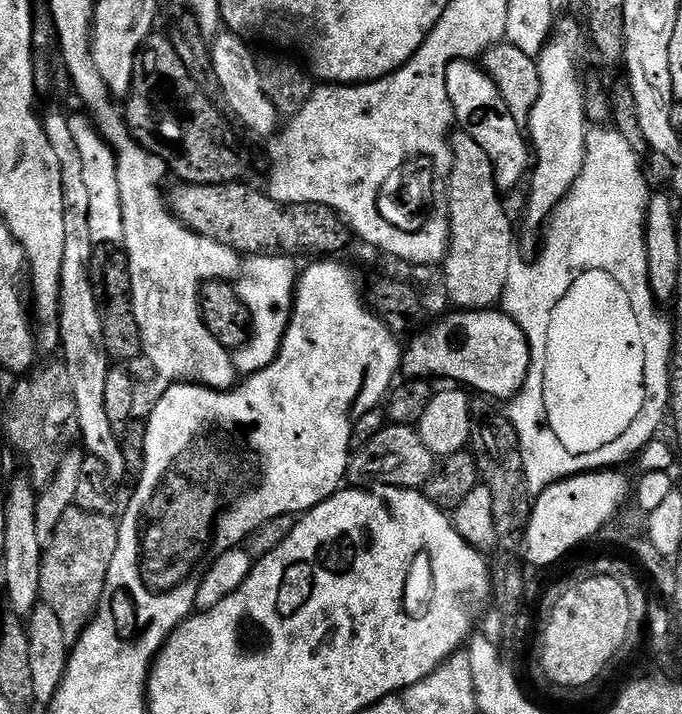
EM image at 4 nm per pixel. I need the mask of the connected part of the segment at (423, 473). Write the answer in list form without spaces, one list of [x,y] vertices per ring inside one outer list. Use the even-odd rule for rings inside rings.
[[[392,424],[385,426],[367,445],[359,449],[351,457],[348,465],[347,479],[356,486],[368,486],[373,480],[376,484],[389,484],[392,490],[420,490],[424,483],[431,478],[434,471],[434,457],[422,442],[419,431],[415,427],[405,426],[403,424]]]

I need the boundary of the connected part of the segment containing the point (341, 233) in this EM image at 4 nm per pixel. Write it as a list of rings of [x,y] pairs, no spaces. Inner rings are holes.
[[[176,182],[166,192],[166,199],[173,216],[192,232],[210,238],[219,244],[230,246],[233,250],[248,256],[312,256],[308,258],[332,258],[348,244],[350,231],[344,220],[332,209],[318,205],[292,205],[275,201],[267,191],[247,188],[244,182],[225,182],[220,184],[191,184]]]

